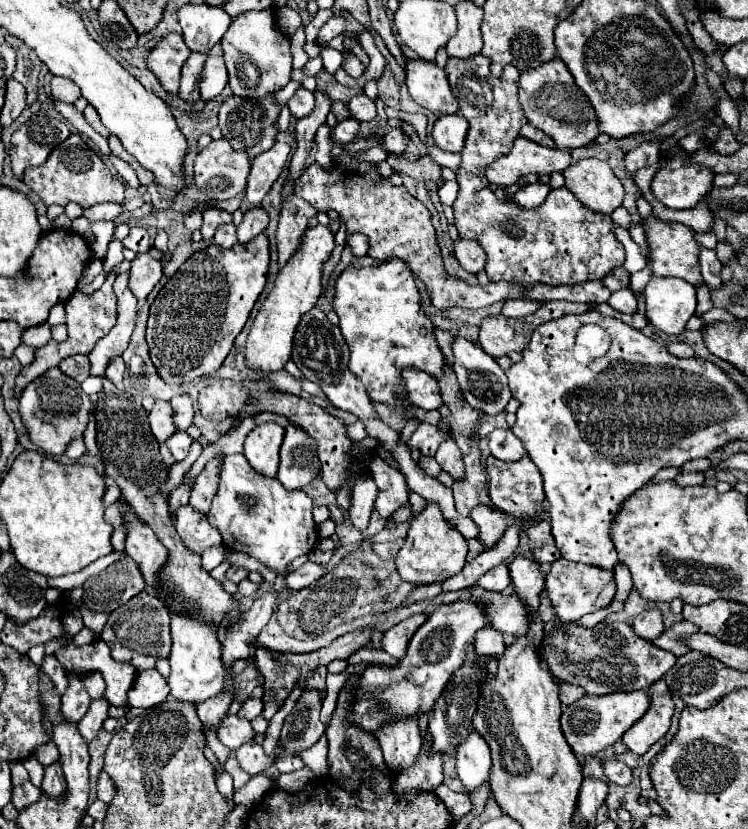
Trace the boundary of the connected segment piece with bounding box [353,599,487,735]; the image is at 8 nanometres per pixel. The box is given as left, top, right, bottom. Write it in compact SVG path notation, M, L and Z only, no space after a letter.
M471 599L437 607L417 629L415 637L409 641L407 655L401 657L397 665L367 665L361 671L357 701L353 701L353 721L375 735L389 717L409 717L409 713L417 713L417 717L431 715L433 701L441 697L449 677L473 655L473 637L485 623L487 617Z

